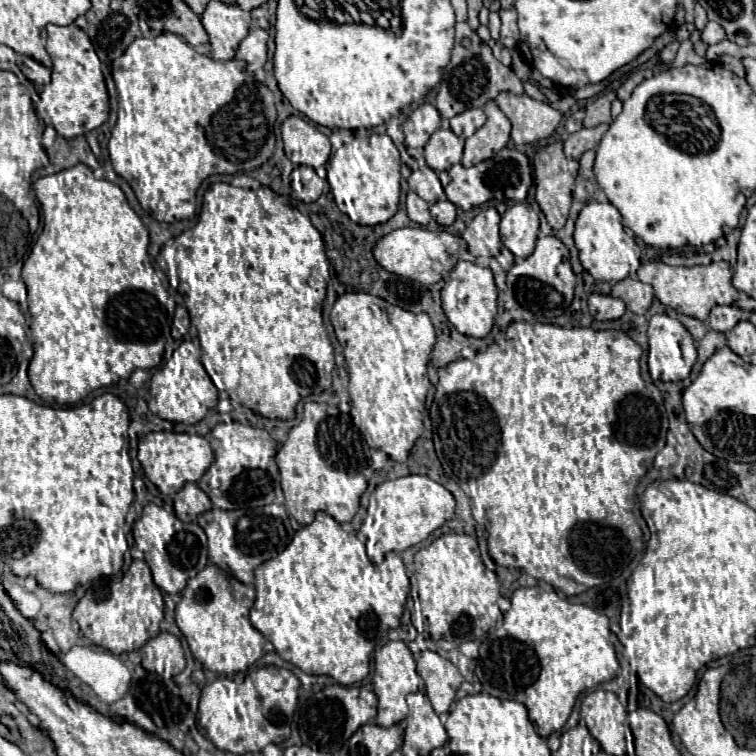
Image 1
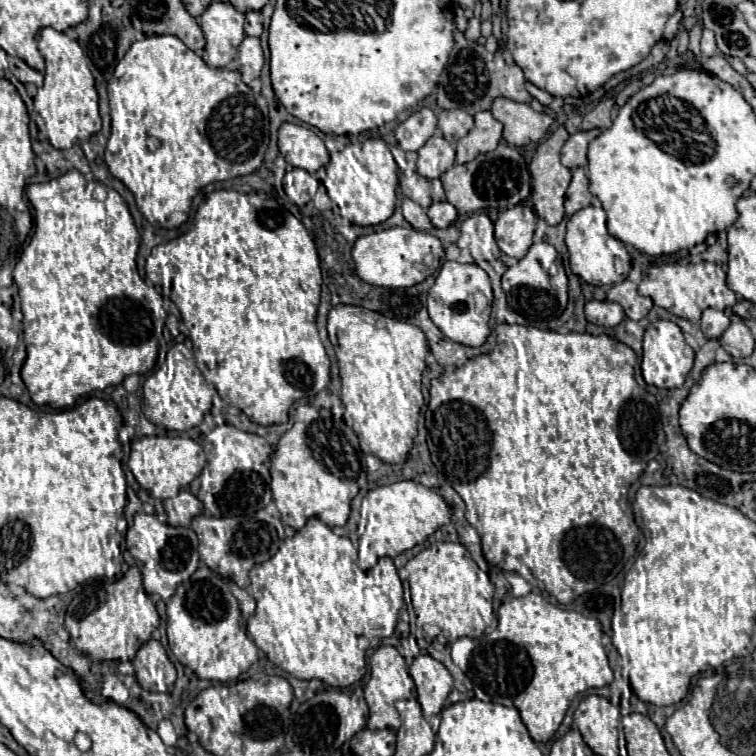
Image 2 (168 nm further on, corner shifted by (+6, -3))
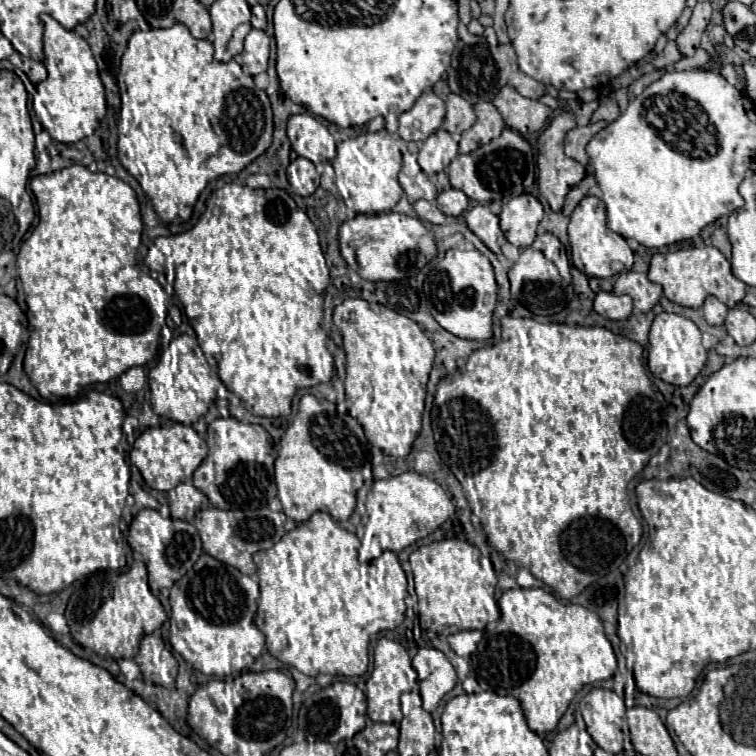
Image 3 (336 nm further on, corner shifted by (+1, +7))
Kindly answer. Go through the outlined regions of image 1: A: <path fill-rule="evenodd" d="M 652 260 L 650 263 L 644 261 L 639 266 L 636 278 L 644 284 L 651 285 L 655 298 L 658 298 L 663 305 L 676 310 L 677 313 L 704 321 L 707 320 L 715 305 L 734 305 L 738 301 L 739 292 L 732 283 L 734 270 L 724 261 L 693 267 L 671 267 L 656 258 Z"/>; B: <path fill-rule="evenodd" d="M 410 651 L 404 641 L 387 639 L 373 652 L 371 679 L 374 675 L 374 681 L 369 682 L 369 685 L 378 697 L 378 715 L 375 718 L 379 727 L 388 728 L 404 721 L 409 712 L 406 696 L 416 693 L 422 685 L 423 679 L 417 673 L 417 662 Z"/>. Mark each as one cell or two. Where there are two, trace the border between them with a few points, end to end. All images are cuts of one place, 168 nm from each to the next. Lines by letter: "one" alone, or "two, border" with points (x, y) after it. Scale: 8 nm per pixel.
A: one
B: one

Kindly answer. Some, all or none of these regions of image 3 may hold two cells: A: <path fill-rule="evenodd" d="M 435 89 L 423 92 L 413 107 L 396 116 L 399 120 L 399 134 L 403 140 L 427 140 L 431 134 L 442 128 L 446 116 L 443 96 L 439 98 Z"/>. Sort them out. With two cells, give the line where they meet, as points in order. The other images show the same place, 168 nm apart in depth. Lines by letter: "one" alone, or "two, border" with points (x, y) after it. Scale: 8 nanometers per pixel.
A: one

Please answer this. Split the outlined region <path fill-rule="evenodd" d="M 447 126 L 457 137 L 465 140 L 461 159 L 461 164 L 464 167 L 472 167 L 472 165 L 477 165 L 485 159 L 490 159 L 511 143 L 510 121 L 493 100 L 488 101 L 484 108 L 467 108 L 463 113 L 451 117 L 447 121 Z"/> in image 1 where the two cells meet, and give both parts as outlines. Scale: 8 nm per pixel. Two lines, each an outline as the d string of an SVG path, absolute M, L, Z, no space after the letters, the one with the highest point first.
M493 100L488 101L483 108L487 117L483 127L474 135L465 138L461 164L472 167L485 159L490 159L511 143L511 124L508 117L500 111Z
M467 108L463 113L451 117L447 126L457 137L465 139L483 127L486 120L483 108Z

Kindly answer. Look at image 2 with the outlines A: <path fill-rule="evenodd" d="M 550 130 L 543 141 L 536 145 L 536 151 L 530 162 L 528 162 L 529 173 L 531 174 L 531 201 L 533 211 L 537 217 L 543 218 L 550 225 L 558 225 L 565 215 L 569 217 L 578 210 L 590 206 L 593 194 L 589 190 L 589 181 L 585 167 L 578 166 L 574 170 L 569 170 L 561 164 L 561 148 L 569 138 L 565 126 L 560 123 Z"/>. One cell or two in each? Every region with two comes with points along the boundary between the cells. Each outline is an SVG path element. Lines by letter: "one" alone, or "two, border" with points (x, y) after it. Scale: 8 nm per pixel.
A: two, border (571, 170), (571, 179), (564, 195), (565, 214)

